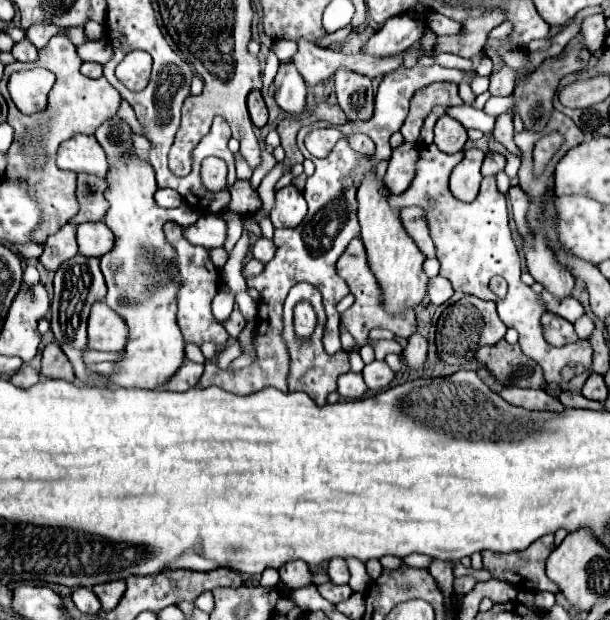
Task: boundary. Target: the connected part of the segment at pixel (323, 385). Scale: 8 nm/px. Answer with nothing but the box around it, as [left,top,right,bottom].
[282,282,350,406]

